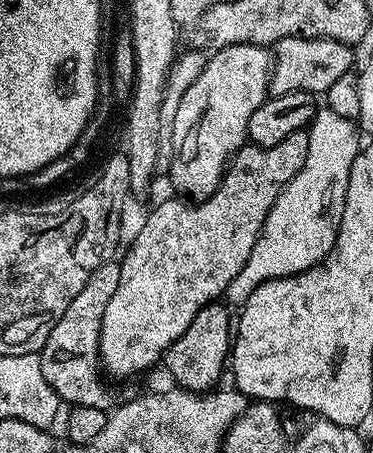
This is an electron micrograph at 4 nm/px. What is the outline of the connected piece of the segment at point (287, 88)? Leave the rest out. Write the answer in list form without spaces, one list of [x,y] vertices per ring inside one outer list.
[[[285,37],[280,39],[272,49],[269,96],[279,97],[299,91],[315,95],[325,94],[326,89],[332,87],[332,83],[336,83],[336,79],[340,79],[340,75],[351,72],[352,66],[350,64],[354,61],[354,52],[355,50],[351,46],[327,37]]]

